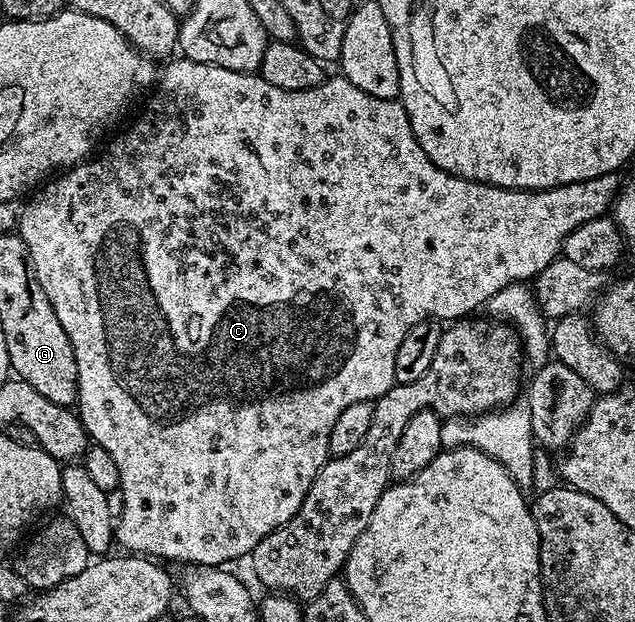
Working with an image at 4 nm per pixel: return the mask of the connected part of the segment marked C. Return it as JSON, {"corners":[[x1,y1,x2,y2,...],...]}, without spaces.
{"corners":[[177,57,177,58,174,58,174,59,173,59,173,60,172,60,172,61,169,61,169,62,173,62,173,61,174,61,174,63,169,63,169,64,167,64,167,65,166,65,166,67,165,67,165,72,163,72,163,73,162,73,162,75,161,75,161,88,159,88,159,89,158,89,158,91,157,91,157,96,155,96,155,97,154,97,154,99,153,99,153,100,151,100,151,101,150,101,150,103,149,103,149,108,147,108,147,109,146,109,146,111,145,111,145,112,143,112,143,113,142,113,142,115,141,115,141,116,139,116,139,117,138,117,138,119,137,119,137,120,135,120,135,121,134,121,134,123,133,123,133,128,131,128,131,129,130,129,130,131,129,131,129,132,127,132,127,133,126,133,126,135,121,135,121,136,119,136,119,137,118,137,118,139,117,139,117,140,115,140,115,141,114,141,114,143,113,143,113,144,111,144,111,145,110,145,110,147,109,147,109,155,105,155,105,156,103,156,103,157,102,157,102,159,97,159,97,158,94,158,94,159,93,159,93,160,92,160,92,161,86,161,86,162,83,162,83,163,81,163,81,164,78,164,78,165,77,165,77,166,75,166,75,167,73,167,73,168,70,168,70,169,69,169,69,170,66,170,66,171,65,171,65,172,64,172,64,173,61,173,61,174,58,174,58,175,57,175,57,176,56,176,56,177,53,177,53,178,50,178,50,179,49,179,49,180,48,180,48,182,46,182,46,183,45,183,45,184,44,184,44,186,42,186,42,187,41,187,41,188,40,188,40,190,38,190,38,191,37,191,37,192,36,192,36,194,34,194,34,195,33,195,33,196,32,196,32,198,30,198,30,199,29,199,29,200,28,200,28,202,29,202,29,201,30,201,30,203,29,203,29,204,27,204,27,205,26,205,26,207,25,207,25,208,23,208,23,209,22,209,22,211,21,211,21,228,19,228,19,234,20,234,20,237,21,237,21,239,22,239,22,241,24,241,24,242,25,242,25,244,26,244,26,245,27,245,27,249,28,249,28,250,29,250,29,261,30,261,30,264,31,264,31,266,32,266,32,268,33,268,33,273,34,273,34,275,36,275,36,276,37,276,37,281,38,281,38,285,39,285,39,287,40,287,40,291,41,291,41,292,42,292,42,293,43,293,43,294,45,294,45,295,46,295,46,297,47,297,47,301,51,301,51,305,52,305,52,306,53,306,53,308,54,308,54,309,55,309,55,317,59,317,59,325,63,325,63,333,67,333,67,337,68,337,68,338,69,338,69,340,70,340,70,341,71,341,71,349,72,349,72,350,73,350,73,352,74,352,74,353,75,353,75,365,76,365,76,366,77,366,77,401,76,401,76,404,75,404,75,407,76,407,76,410,77,410,77,411,78,411,78,412,79,412,79,418,80,418,80,420,81,420,81,423,82,423,82,424,83,424,83,425,84,425,84,427,85,427,85,433,86,433,86,435,88,435,88,436,89,436,89,438,90,438,90,440,92,440,92,442,93,442,93,443,94,443,94,444,96,444,96,446,98,446,98,447,102,447,102,448,103,448,103,449,107,449,107,453,111,453,111,461,115,461,115,465,116,465,116,466,117,466,117,468,118,468,118,469,119,469,119,488,120,488,120,489,121,489,121,491,122,491,122,493,123,493,123,511,122,511,122,515,121,515,121,517,120,517,120,518,118,518,118,519,117,519,117,520,116,520,116,523,115,523,115,539,116,539,116,542,117,542,117,543,119,543,119,542,121,542,121,543,122,543,122,545,123,545,123,546,125,546,125,547,126,547,126,549,127,549,127,550,129,550,129,551,126,551,126,552,129,552,129,553,136,553,136,554,137,554,137,555,138,555,138,556,141,556,141,557,156,557,156,558,157,558,157,559,158,559,158,560,161,560,161,561,166,561,166,560,165,560,165,559,174,559,174,561,175,561,175,562,177,562,177,563,199,563,199,564,197,564,197,565,200,565,200,566,201,566,201,567,202,567,202,568,220,568,220,567,221,567,221,566,222,566,222,565,225,565,225,564,227,564,227,563,225,563,225,562,227,562,227,561,228,561,228,559,237,559,237,558,239,558,239,557,240,557,240,555,245,555,245,556,248,556,248,555,249,555,249,554,250,554,250,553,252,553,252,552,253,552,253,550,254,550,254,549,255,549,255,545,259,545,259,541,263,541,263,537,264,537,264,536,265,536,265,535,269,535,269,534,270,534,270,533,271,533,271,532,273,532,273,531,274,531,274,529,275,529,275,528,277,528,277,527,281,527,281,526,282,526,282,525,284,525,284,524,285,524,285,523,286,523,286,522,287,522,287,521,291,521,291,517,295,517,295,513,296,513,296,512,297,512,297,510,298,510,298,509,299,509,299,505,303,505,303,501,304,501,304,500,305,500,305,498,306,498,306,497,307,497,307,493,308,493,308,492,309,492,309,490,310,490,310,489,311,489,311,485,312,485,312,484,313,484,313,479,314,479,314,478,315,478,315,476,317,476,317,475,318,475,318,474,319,474,319,473,320,473,320,472,321,472,321,466,322,466,322,465,324,465,324,464,325,464,325,463,327,463,327,462,329,462,329,460,330,460,330,458,331,458,331,454,330,454,330,451,329,451,329,445,328,445,328,439,329,439,329,438,330,438,330,437,331,437,331,431,332,431,332,426,333,426,333,425,335,425,335,421,337,421,337,420,338,420,338,418,339,418,339,415,340,415,340,414,341,414,341,413,343,413,343,411,344,411,344,410,345,410,345,409,347,409,347,407,348,407,348,406,349,406,349,405,355,405,355,404,356,404,356,403,357,403,357,402,365,402,365,403,368,403,368,402,370,402,370,401,376,401,376,400,378,400,378,399,382,399,382,397,384,397,384,395,385,395,385,394,387,394,387,393,388,393,388,392,389,392,389,390,391,390,391,388,393,388,393,386,394,386,394,385,395,385,395,384,396,384,396,383,397,383,397,379,396,379,396,375,395,375,395,359,396,359,396,353,398,353,398,351,399,351,399,347,400,347,400,346,401,346,401,344,402,344,402,343,403,343,403,339,404,339,404,337,405,337,405,334,406,334,406,333,408,333,408,331,409,331,409,330,411,330,411,328,412,328,412,327,413,327,413,326,414,326,414,325,416,325,416,323,417,323,417,322,423,322,423,321,425,321,425,320,432,320,432,319,434,319,434,320,438,320,438,321,457,321,457,320,460,320,460,319,461,319,461,318,462,318,462,317,469,317,469,314,471,314,471,313,472,313,472,311,473,311,473,310,475,310,475,309,476,309,476,307,482,307,482,308,484,308,484,307,485,307,485,306,486,306,486,304,488,304,488,302,489,302,489,300,490,300,490,299,492,299,492,298,493,298,493,295,494,295,494,294,495,294,495,293,499,293,499,292,500,292,500,291,502,291,502,290,503,290,503,289,504,289,504,288,505,288,505,287,508,287,508,286,509,286,509,284,511,284,511,283,515,283,515,282,518,282,518,281,529,281,529,280,532,280,532,279,533,279,533,278,534,278,534,277,535,277,535,276,536,276,536,275,537,275,537,274,539,274,539,272,541,272,541,271,542,271,542,270,543,270,543,269,547,269,547,265,551,265,551,264,552,264,552,263,553,263,553,261,554,261,554,259,556,259,556,258,558,258,558,256,560,256,560,255,561,255,561,254,562,254,562,251,563,251,563,242,564,242,564,240,565,240,565,237,566,237,566,236,568,236,568,235,569,235,569,234,570,234,570,232,572,232,572,231,573,231,573,230,574,230,574,228,576,228,576,227,577,227,577,226,578,226,578,225,579,225,579,224,583,224,583,223,586,223,586,222,587,222,587,221,591,221,591,220,592,220,592,219,599,219,599,218,602,218,602,216,604,216,604,215,605,215,605,214,606,214,606,211,607,211,607,210,608,210,608,209,609,209,609,208,610,208,610,205,611,205,611,204,612,204,612,200,613,200,613,198,614,198,614,195,615,195,615,186,616,186,616,185,617,185,617,184,618,184,618,181,619,181,619,179,617,179,617,178,618,178,618,176,617,176,617,175,616,175,616,174,611,174,611,175,604,175,604,176,603,176,603,177,591,177,591,178,590,178,590,179,588,179,588,180,587,180,587,181,579,181,579,182,578,182,578,183,568,183,568,184,567,184,567,185,559,185,559,186,558,186,558,187,547,187,547,188,545,188,545,190,544,190,544,191,518,191,518,190,516,190,516,189,510,189,510,188,507,188,507,187,494,187,494,186,493,186,493,184,492,184,492,183,476,183,476,182,475,182,475,181,471,181,471,180,470,180,470,179,464,179,464,178,463,178,463,177,459,177,459,176,458,176,458,175,452,175,452,174,451,174,451,173,447,173,447,172,446,172,446,171,444,171,444,170,443,170,443,169,439,169,439,165,435,165,435,164,434,164,434,163,433,163,433,162,432,162,432,161,431,161,431,157,427,157,427,153,423,153,423,149,422,149,422,148,421,148,421,146,420,146,420,145,419,145,419,141,415,141,415,137,414,137,414,136,413,136,413,130,412,130,412,129,411,129,411,121,410,121,410,120,409,120,409,118,408,118,408,117,407,117,407,113,406,113,406,112,405,112,405,106,403,106,403,104,402,104,402,103,401,103,401,102,400,102,400,101,398,101,398,100,397,100,397,99,380,99,380,98,379,98,379,97,371,97,371,93,363,93,363,89,359,89,359,88,358,88,358,87,356,87,356,86,355,86,355,85,351,85,351,81,347,81,347,80,346,80,346,79,345,79,345,78,343,78,343,77,336,77,336,78,337,78,337,79,333,79,333,77,329,77,329,78,326,78,326,80,325,80,325,82,324,82,324,83,320,83,320,84,319,84,319,85,318,85,318,86,317,86,317,87,312,87,312,88,311,88,311,89,303,89,303,90,302,90,302,91,288,91,288,90,287,90,287,89,275,89,275,85,267,85,267,81,263,81,263,80,262,80,262,79,261,79,261,77,260,77,260,74,257,74,257,73,250,73,250,72,247,72,247,71,232,71,232,70,231,70,231,69,223,69,223,68,222,68,222,67,214,67,214,66,212,66,212,65,210,65,210,64,208,64,208,63,196,63,196,62,195,62,195,61,191,61,191,60,190,60,190,59,186,59,186,58,184,58,184,57]]}

